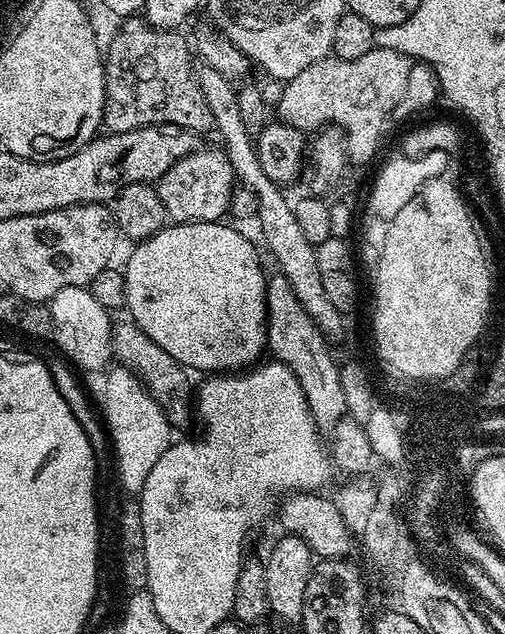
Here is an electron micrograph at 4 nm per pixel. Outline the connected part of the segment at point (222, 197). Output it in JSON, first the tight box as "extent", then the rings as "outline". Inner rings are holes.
{"extent":[155,148,237,223],"outline":[[[197,148],[196,152],[186,155],[186,159],[178,159],[166,175],[155,182],[158,199],[162,199],[162,207],[166,207],[168,221],[183,223],[185,221],[220,221],[223,213],[229,212],[232,204],[232,192],[237,184],[230,159],[223,148]]]}

